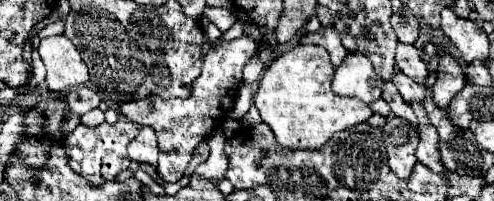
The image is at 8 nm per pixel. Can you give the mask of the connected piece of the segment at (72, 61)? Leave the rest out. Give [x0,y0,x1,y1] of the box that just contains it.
[38,37,88,91]

